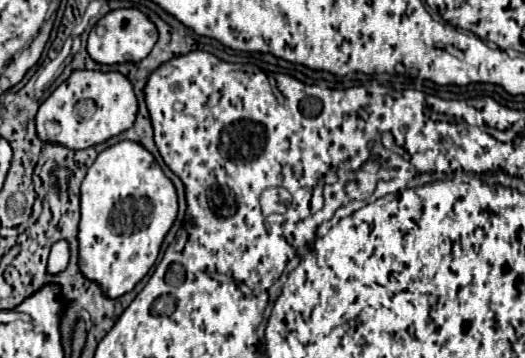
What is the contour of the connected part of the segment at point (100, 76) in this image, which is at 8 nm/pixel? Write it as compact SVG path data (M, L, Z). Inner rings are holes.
M73 71L67 81L63 81L39 107L35 115L35 129L41 141L51 141L67 149L87 149L127 131L137 113L137 99L131 81L121 73L101 73L101 71ZM79 101L93 101L95 111L85 113L77 107Z

